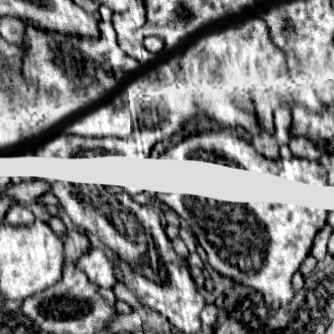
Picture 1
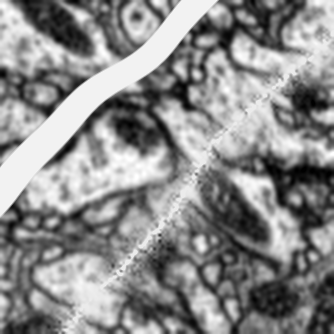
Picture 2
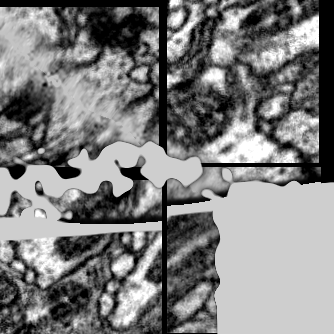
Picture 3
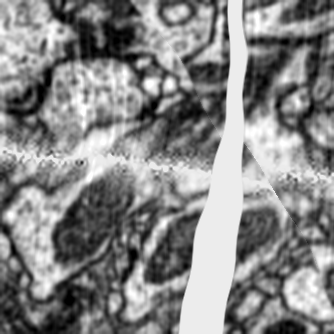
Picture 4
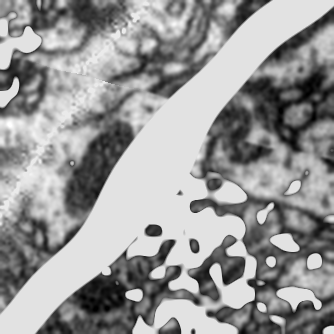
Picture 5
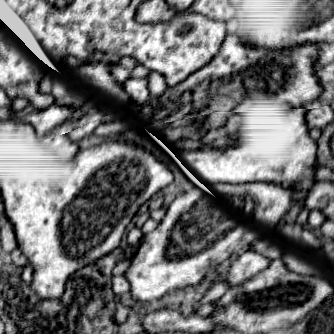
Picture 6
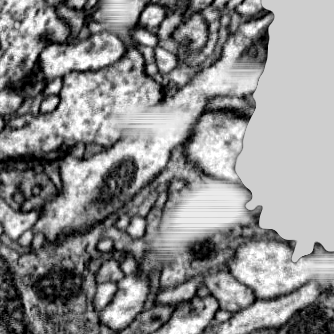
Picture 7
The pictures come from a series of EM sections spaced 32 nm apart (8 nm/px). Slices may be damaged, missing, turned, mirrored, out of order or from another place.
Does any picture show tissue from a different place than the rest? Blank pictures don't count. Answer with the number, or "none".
none

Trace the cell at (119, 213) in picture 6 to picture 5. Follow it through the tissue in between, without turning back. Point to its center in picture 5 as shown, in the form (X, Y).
(88, 165)

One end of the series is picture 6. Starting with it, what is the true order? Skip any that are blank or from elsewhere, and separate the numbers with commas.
6, 1, 4, 3, 5, 2, 7

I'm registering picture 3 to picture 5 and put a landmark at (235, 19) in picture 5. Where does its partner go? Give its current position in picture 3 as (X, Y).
(237, 32)

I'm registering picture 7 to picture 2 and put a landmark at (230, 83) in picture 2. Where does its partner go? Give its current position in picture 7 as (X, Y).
(118, 79)

